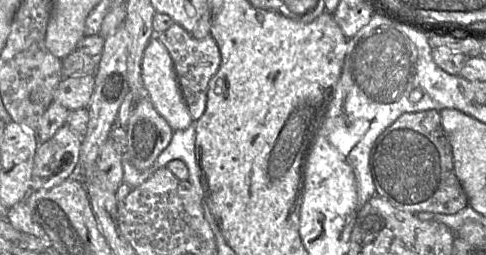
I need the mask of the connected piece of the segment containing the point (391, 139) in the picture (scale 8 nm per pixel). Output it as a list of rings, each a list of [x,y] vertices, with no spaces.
[[[437,110],[402,114],[376,139],[369,166],[376,194],[403,211],[455,214],[468,205],[468,197],[455,174],[452,147]]]

